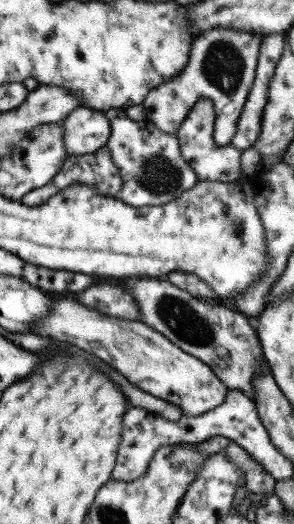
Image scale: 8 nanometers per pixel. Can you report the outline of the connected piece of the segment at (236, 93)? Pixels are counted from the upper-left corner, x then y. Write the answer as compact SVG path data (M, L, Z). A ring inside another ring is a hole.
M224 27L208 29L208 31L199 34L191 44L188 64L184 66L184 71L160 84L156 89L152 88L152 91L148 92L148 95L144 98L141 104L146 110L146 121L152 122L164 133L177 135L180 124L184 122L190 110L196 105L196 101L208 99L213 103L215 109L214 143L222 149L230 148L231 139L236 135L236 125L255 78L262 38L264 36L260 35L260 33L246 33L246 31L224 29Z

